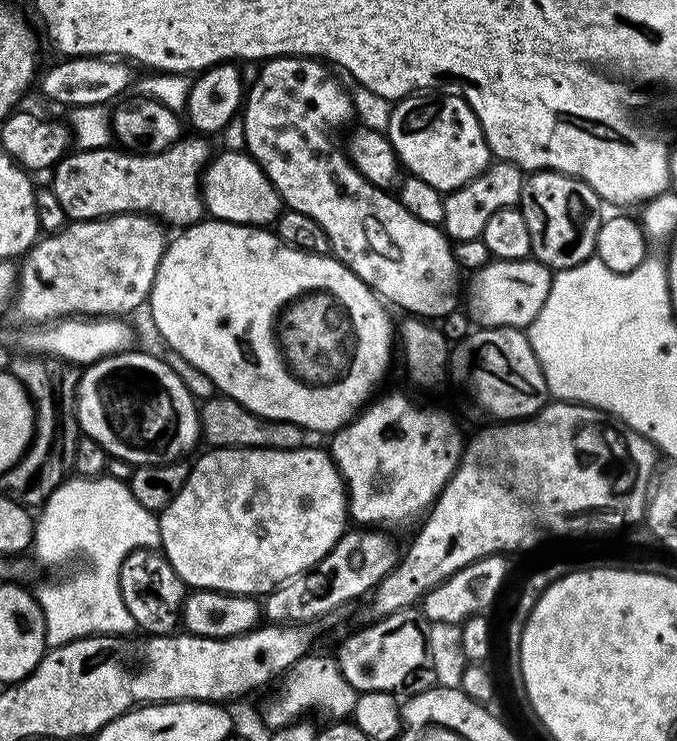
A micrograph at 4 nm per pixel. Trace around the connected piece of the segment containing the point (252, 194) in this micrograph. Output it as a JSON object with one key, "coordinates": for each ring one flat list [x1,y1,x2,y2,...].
{"coordinates":[[224,150,221,153,221,156,213,155,209,159,208,166,202,173,202,195,209,217,217,220,228,220,232,224,248,224,250,220,248,216,260,216,278,204,275,186,270,182,270,178,266,178,266,174,256,165,256,161,248,155,247,151]]}

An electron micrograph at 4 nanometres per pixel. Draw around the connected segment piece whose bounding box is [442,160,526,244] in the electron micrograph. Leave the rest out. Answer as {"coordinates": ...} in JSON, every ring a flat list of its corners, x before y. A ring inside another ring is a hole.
{"coordinates":[[496,160,489,163,488,168,482,170,482,174,478,174,478,178,466,182,466,186,455,188,443,197,444,235,456,244,481,239,492,215,498,214,498,210,503,208,515,208,519,205,525,179,522,169,511,164,509,160]]}

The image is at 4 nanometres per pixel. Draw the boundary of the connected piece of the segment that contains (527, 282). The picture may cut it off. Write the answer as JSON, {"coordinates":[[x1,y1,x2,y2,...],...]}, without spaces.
{"coordinates":[[534,258,527,260,497,260,489,259,487,264,483,264,480,269,471,273,470,279,466,284,466,311,473,325,480,328,519,328,526,330,534,322,534,318,542,310,546,298,550,294,552,285,553,269]]}

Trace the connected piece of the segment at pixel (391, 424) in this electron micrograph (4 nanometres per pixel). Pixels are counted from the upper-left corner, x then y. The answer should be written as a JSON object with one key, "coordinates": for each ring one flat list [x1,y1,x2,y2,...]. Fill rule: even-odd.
{"coordinates":[[388,392,381,400,373,399,363,405,360,411,348,421,342,428,337,428,331,433,332,448,330,455,332,461,336,463,336,468,340,471,340,477,344,480,344,487,348,490,348,515,353,521,356,520,360,526,384,526,380,524,408,524,411,520,419,521,427,513,428,509,436,503,440,491,448,485,448,480,456,472,456,467,460,465,461,455,466,447,465,437,460,437,460,428,443,412,440,408,423,408,420,404,415,404,408,396,403,396,400,392]]}

